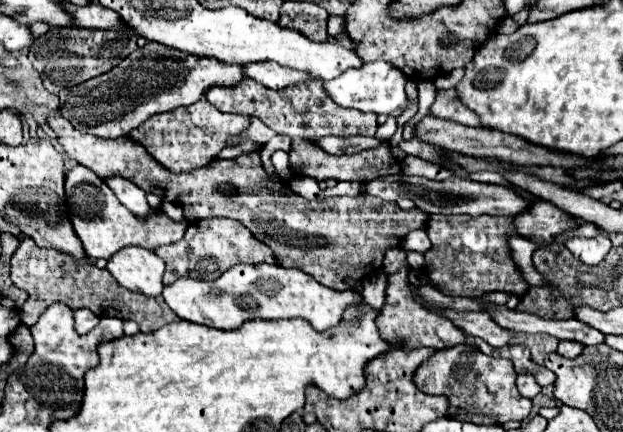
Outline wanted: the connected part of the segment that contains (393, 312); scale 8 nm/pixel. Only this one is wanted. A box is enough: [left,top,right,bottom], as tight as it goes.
[376,266,474,351]

